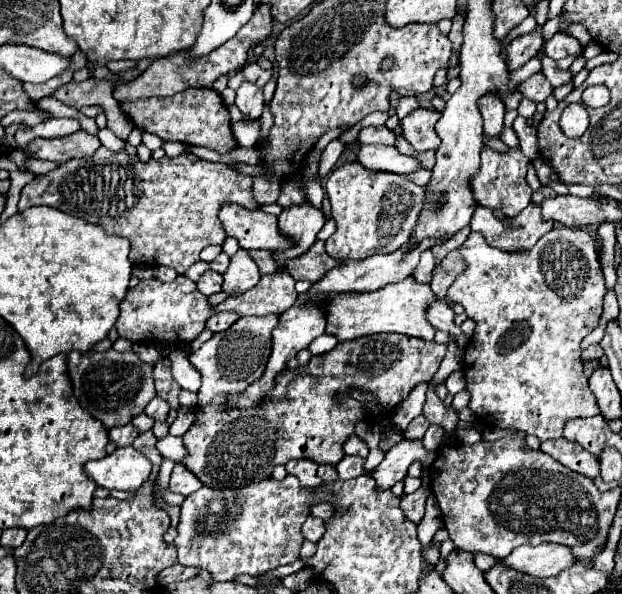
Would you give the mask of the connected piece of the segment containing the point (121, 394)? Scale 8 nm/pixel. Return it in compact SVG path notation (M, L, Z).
M110 349L106 353L70 353L66 365L74 397L84 409L92 413L92 417L100 419L106 429L130 423L132 417L142 413L150 399L156 395L152 365L142 363L134 351L118 353Z

